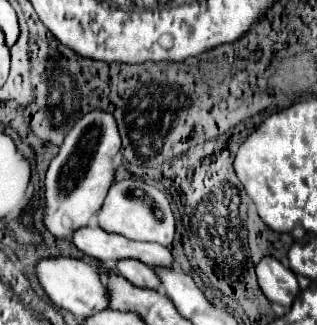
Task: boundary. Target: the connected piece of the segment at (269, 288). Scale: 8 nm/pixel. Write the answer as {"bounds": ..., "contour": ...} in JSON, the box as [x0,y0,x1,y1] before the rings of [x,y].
{"bounds":[256,257,300,309],"contour":[[[264,257],[256,265],[256,275],[258,285],[268,301],[280,303],[284,309],[290,309],[292,301],[300,293],[296,275],[288,267],[282,267],[280,261],[276,261],[274,257]]]}

